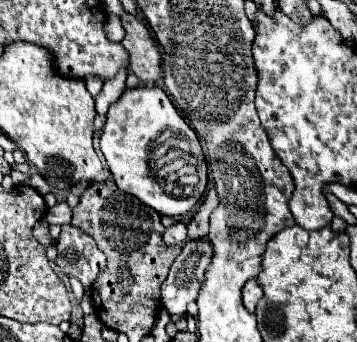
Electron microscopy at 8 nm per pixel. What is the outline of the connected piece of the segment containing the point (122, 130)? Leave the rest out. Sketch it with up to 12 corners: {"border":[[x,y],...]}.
{"border":[[161,88],[125,90],[109,106],[101,152],[119,190],[163,216],[197,204],[155,186],[151,142],[197,134]]}

